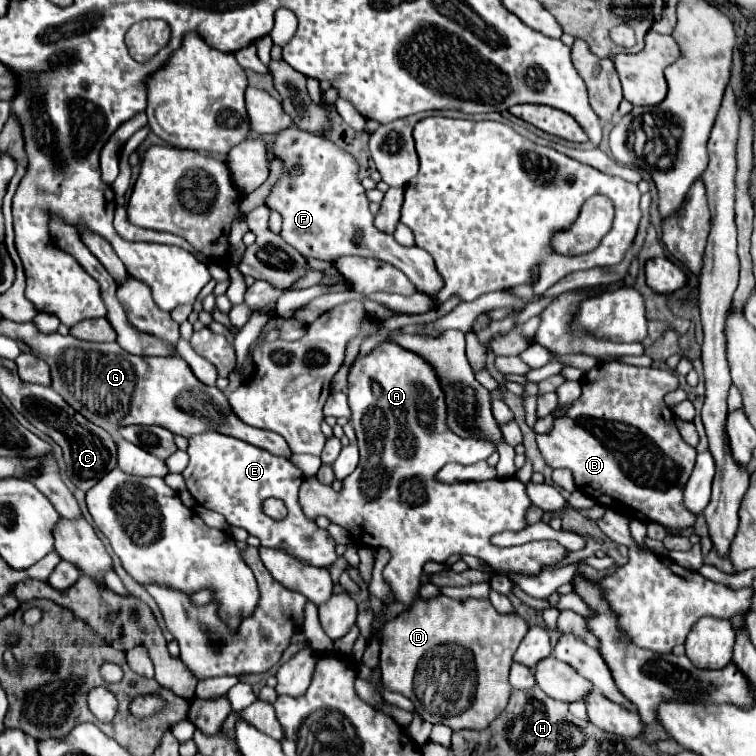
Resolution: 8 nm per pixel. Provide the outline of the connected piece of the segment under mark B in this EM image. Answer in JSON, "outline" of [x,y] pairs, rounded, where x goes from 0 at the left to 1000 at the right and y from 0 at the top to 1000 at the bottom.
{"outline":[[[816,478],[790,480],[769,501],[769,525],[747,549],[731,557],[726,573],[710,575],[710,589],[721,612],[729,620],[753,620],[766,649],[782,655],[798,671],[819,676],[829,687],[864,689],[877,694],[885,705],[914,697],[919,684],[903,671],[903,644],[917,623],[922,597],[903,583],[893,562],[893,549],[877,530],[877,525],[896,512],[898,501],[888,488],[837,485]]]}

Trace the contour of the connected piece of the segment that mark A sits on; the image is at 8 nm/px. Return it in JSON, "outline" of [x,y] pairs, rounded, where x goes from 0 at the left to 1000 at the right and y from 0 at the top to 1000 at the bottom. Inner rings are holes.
{"outline":[[[522,454],[501,455],[485,472],[470,478],[460,495],[460,533],[478,610],[472,620],[454,634],[451,649],[422,639],[419,631],[406,631],[396,647],[396,665],[403,684],[417,687],[419,681],[433,681],[440,692],[459,700],[470,721],[485,721],[493,726],[509,724],[517,731],[517,742],[509,749],[507,761],[512,771],[517,771],[525,795],[541,798],[549,792],[557,755],[565,742],[589,745],[599,731],[634,737],[655,755],[689,755],[700,761],[710,761],[721,747],[734,747],[742,737],[747,737],[750,726],[737,716],[702,716],[687,724],[649,721],[647,713],[655,705],[694,700],[694,679],[702,668],[702,660],[697,657],[694,642],[689,636],[657,634],[597,642],[578,636],[578,623],[589,612],[631,612],[644,608],[655,598],[655,586],[649,581],[612,581],[591,565],[589,522],[581,509],[575,485],[565,475]]]}

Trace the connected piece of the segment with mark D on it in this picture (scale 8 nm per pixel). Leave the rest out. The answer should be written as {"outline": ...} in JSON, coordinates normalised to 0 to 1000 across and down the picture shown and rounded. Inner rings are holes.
{"outline":[[[589,787],[562,795],[554,790],[549,800],[525,819],[507,827],[504,845],[504,901],[515,914],[525,914],[546,927],[549,940],[567,956],[583,956],[599,967],[647,962],[652,951],[673,930],[679,909],[673,906],[673,882],[679,877],[679,861],[697,837],[697,824],[687,813],[663,813],[647,798],[647,792],[615,792],[602,795]]]}

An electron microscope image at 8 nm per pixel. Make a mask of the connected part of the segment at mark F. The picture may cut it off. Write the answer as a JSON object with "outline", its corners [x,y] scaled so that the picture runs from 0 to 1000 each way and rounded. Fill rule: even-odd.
{"outline":[[[390,168],[366,176],[358,202],[374,216],[374,231],[358,247],[351,269],[374,287],[369,311],[385,327],[390,327],[401,340],[419,340],[427,345],[438,345],[448,337],[507,343],[530,356],[557,388],[575,393],[575,385],[581,385],[586,372],[573,353],[570,337],[554,327],[528,324],[520,311],[507,308],[493,298],[496,287],[488,279],[485,255],[472,234],[475,216],[464,202],[427,181]],[[390,221],[398,221],[396,231],[385,231]]]}

